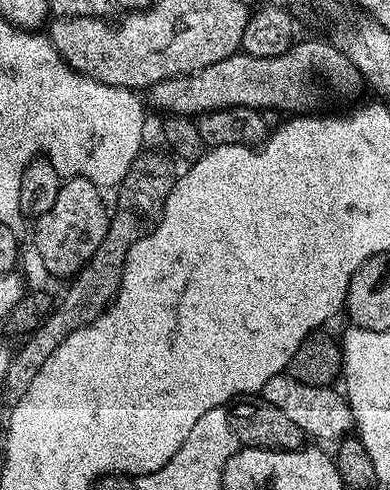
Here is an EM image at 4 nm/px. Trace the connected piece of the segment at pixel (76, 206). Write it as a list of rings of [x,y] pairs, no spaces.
[[[69,177],[61,184],[53,207],[35,218],[36,253],[56,277],[71,278],[80,272],[98,251],[108,230],[110,209],[104,206],[105,194],[84,177]]]

